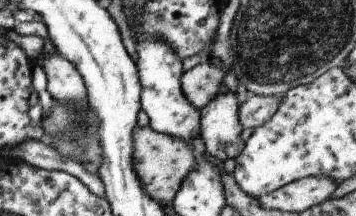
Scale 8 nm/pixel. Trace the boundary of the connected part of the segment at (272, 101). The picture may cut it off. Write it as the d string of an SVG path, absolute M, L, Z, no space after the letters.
M254 95L239 104L236 116L243 128L256 128L276 112L281 96Z

